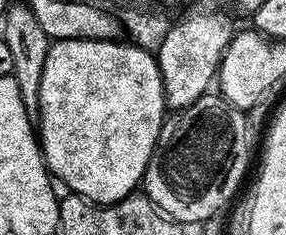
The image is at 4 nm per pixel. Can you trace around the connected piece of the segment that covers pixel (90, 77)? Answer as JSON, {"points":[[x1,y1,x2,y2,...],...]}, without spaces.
{"points":[[61,39,52,42,49,53,45,57,45,69,41,73,41,93,39,94,39,114,37,116,37,138,43,148,43,162,56,180,67,186,68,192,80,195,90,203,106,205,121,201,126,195,132,194,142,184,143,174,149,165,149,157,159,140,163,121,169,108,165,89,161,79,161,69,158,58,150,50,136,46,131,41,85,41,84,39]]}

